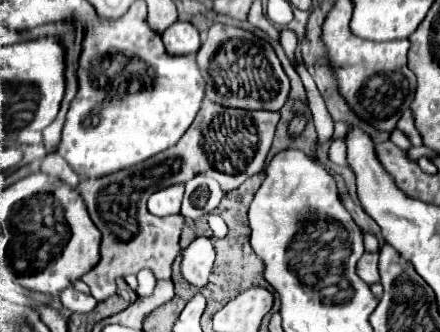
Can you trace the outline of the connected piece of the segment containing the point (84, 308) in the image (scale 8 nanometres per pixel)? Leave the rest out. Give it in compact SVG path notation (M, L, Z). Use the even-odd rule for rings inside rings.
M73 286L71 288L65 288L61 292L61 302L67 310L71 312L79 312L79 314L87 314L91 312L95 306L97 306L97 300L93 296L87 296L87 294L81 294L77 292Z

